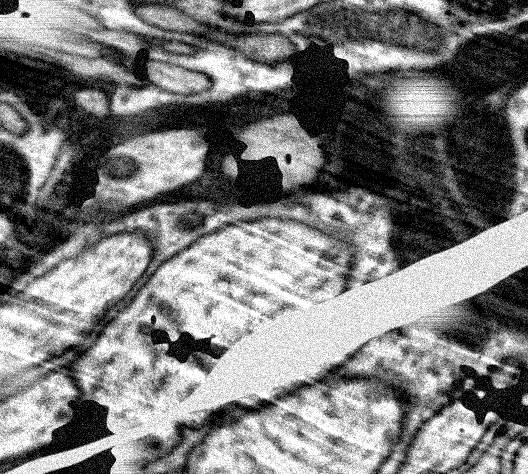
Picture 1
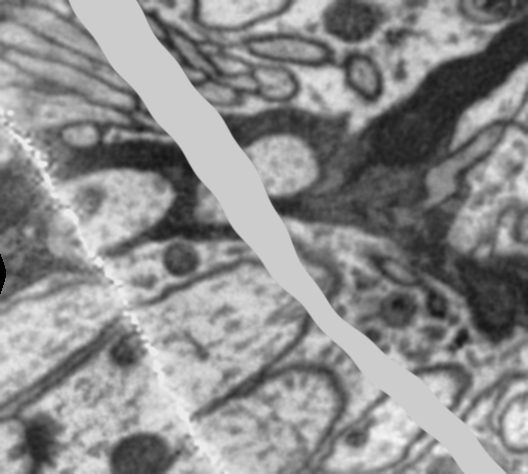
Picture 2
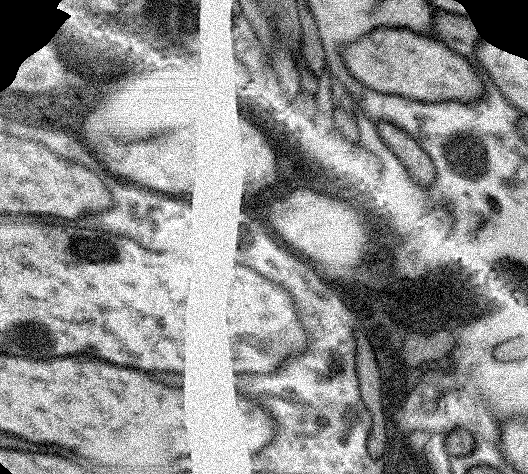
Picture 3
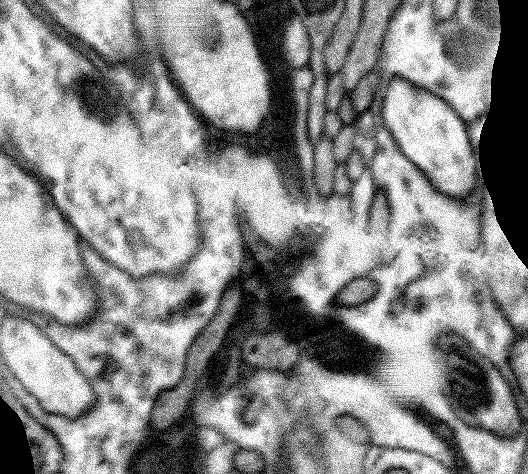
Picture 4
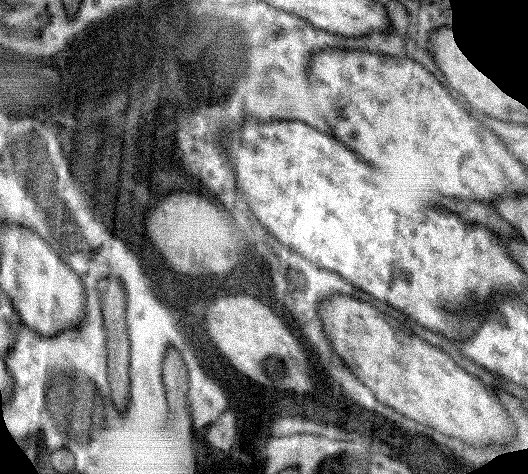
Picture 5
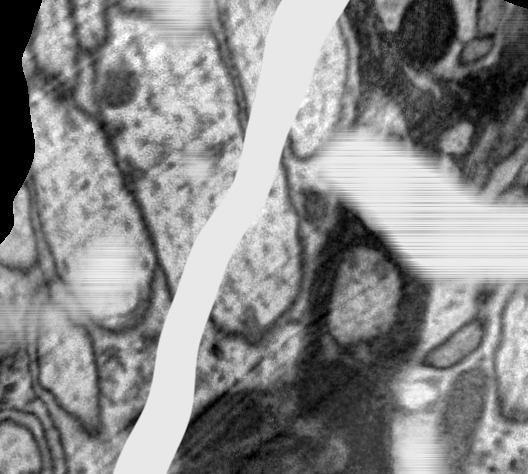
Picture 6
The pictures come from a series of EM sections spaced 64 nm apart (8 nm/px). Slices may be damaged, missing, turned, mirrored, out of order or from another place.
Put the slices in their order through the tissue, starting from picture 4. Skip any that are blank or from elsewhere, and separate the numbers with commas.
4, 3, 2, 6, 1, 5

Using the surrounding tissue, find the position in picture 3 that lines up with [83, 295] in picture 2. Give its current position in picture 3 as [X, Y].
[89, 181]

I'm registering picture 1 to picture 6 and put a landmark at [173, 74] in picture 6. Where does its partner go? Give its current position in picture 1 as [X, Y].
[111, 392]

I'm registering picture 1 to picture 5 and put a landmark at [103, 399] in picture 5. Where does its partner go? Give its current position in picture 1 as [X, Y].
[180, 3]

